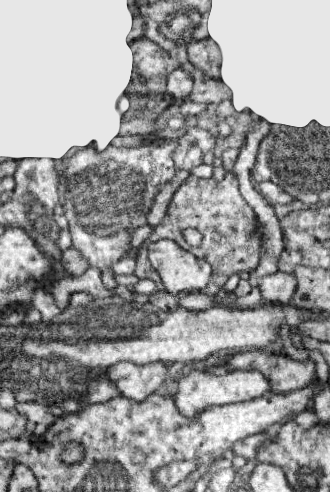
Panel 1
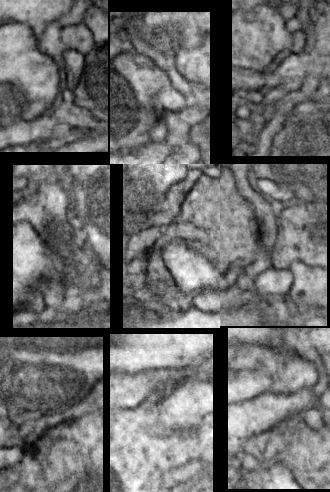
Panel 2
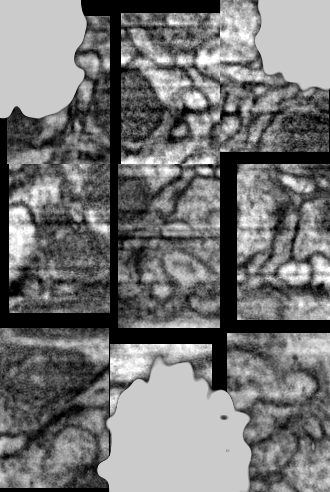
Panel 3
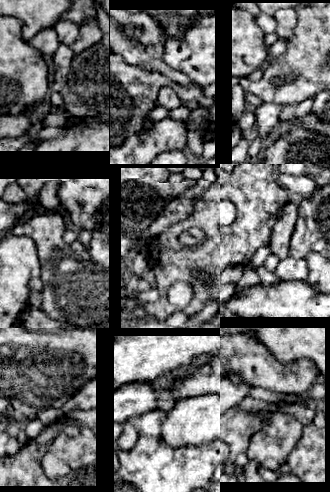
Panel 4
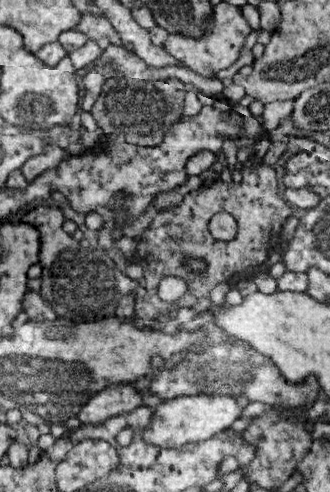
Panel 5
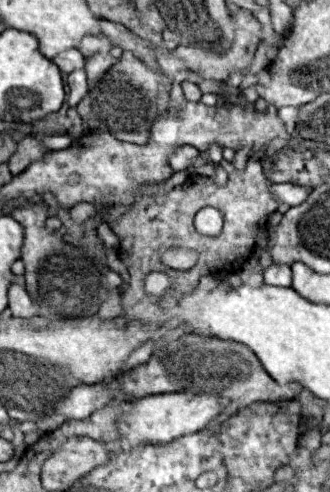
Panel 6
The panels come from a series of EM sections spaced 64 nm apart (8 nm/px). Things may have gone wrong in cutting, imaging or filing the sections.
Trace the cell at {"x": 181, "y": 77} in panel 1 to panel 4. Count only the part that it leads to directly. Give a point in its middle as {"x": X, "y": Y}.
{"x": 168, "y": 99}

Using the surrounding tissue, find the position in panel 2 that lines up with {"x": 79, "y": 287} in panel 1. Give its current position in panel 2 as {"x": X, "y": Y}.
{"x": 92, "y": 287}

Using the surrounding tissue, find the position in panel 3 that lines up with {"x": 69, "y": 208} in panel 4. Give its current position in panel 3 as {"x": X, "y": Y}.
{"x": 65, "y": 175}

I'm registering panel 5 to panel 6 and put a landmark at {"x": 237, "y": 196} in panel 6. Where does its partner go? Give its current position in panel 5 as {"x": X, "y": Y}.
{"x": 252, "y": 201}

